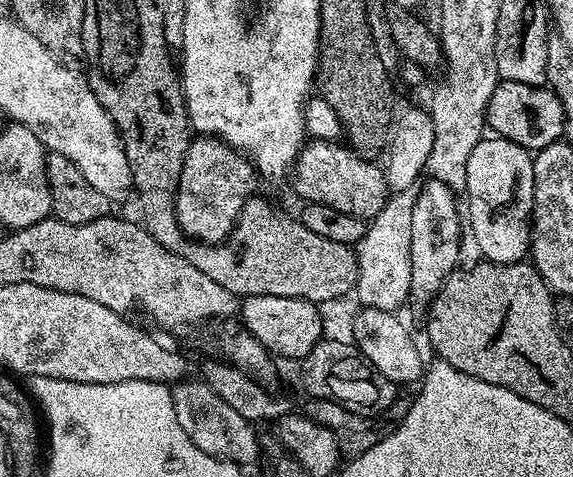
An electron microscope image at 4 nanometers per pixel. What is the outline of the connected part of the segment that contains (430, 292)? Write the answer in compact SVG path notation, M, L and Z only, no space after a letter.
M428 178L419 185L419 188L420 192L415 193L416 201L412 207L412 221L410 222L408 300L424 306L434 299L438 290L443 286L444 279L451 272L456 271L461 263L460 220L462 224L462 212L461 209L460 212L456 209L457 193L450 191L442 182Z

